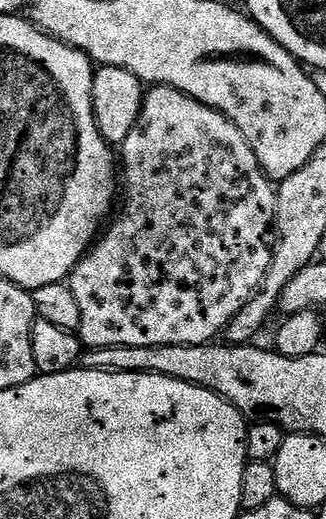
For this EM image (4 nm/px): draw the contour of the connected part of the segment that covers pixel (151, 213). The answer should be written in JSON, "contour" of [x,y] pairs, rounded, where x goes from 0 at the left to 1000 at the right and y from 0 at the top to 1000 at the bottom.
{"contour":[[[479,164],[454,170],[439,183],[439,212],[420,229],[420,237],[408,245],[408,252],[396,252],[396,260],[380,268],[371,293],[371,380],[377,387],[377,412],[344,424],[325,435],[322,447],[294,462],[291,470],[267,482],[267,487],[236,507],[236,514],[218,524],[212,547],[224,561],[224,570],[233,572],[236,584],[248,597],[248,630],[236,638],[236,647],[270,674],[282,672],[368,672],[371,669],[494,669],[497,665],[629,665],[663,655],[660,649],[693,636],[696,626],[727,607],[727,599],[739,599],[739,592],[752,592],[752,584],[764,584],[764,576],[779,572],[785,565],[798,563],[813,530],[831,513],[831,499],[837,493],[837,464],[819,459],[819,447],[834,447],[837,435],[850,426],[850,412],[856,407],[856,382],[850,378],[847,358],[837,355],[828,341],[810,333],[807,324],[788,314],[788,299],[776,299],[776,283],[764,283],[764,276],[752,268],[752,260],[739,260],[739,252],[721,239],[699,229],[687,218],[666,216],[653,206],[641,206],[629,198],[617,198],[604,191],[592,191],[574,179],[543,175],[515,164]]]}

